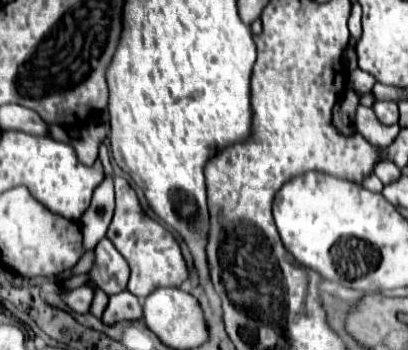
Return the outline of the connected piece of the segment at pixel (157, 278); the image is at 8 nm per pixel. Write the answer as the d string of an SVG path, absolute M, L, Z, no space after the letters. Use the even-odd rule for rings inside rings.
M114 176L114 190L116 210L106 236L130 264L128 292L138 298L146 298L146 294L152 294L156 288L180 288L188 280L188 266L178 240L164 226L144 214L134 188L130 188L124 178Z

